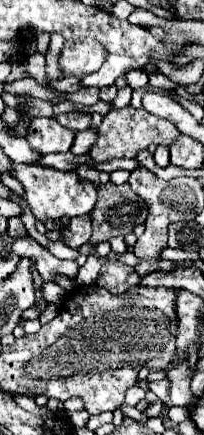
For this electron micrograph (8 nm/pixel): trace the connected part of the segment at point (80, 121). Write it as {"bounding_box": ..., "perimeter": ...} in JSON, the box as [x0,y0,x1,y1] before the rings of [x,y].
{"bounding_box":[54,113,90,131],"perimeter":[[[62,113],[54,117],[60,125],[70,127],[72,131],[84,131],[90,127],[90,115],[82,115],[82,113]]]}

